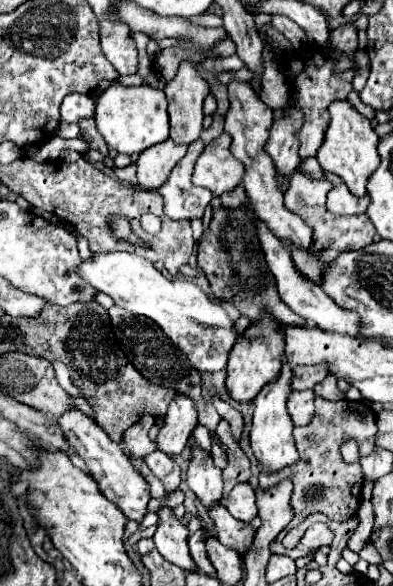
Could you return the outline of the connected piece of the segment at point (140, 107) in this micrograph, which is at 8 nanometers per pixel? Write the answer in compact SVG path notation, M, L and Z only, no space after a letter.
M113 82L99 96L97 110L95 110L95 122L107 146L129 156L141 154L143 150L159 142L165 142L169 138L169 116L167 116L165 94L163 90L151 88L147 84L125 88L119 82Z

